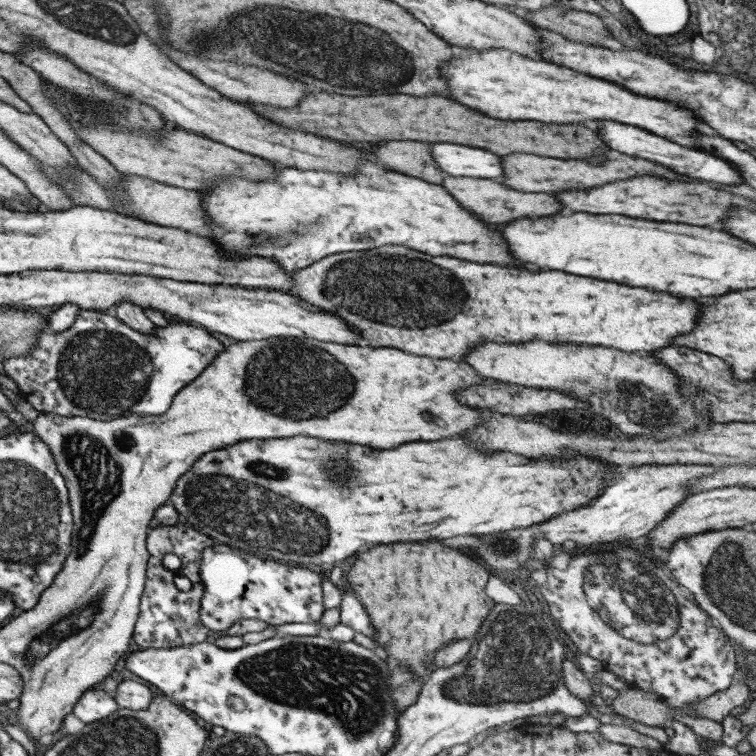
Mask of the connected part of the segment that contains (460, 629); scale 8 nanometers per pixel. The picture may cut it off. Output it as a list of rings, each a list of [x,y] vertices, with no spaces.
[[[418,542],[374,546],[363,549],[357,555],[358,558],[350,568],[345,583],[362,600],[370,616],[370,622],[378,636],[374,638],[374,642],[386,652],[388,660],[398,660],[400,666],[406,666],[410,672],[414,672],[423,680],[430,676],[430,664],[434,654],[450,642],[475,636],[495,605],[494,600],[485,592],[486,583],[490,578],[486,564],[466,556],[466,552],[454,552],[442,546],[440,542],[430,542],[426,546]]]

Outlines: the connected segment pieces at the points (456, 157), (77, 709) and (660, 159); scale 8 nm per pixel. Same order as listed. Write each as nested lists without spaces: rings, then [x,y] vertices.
[[[437,142],[432,143],[429,152],[448,175],[495,180],[504,177],[498,156],[482,148]]]
[[[90,688],[78,699],[71,713],[82,722],[90,724],[118,710],[120,706],[112,694],[102,689]]]
[[[594,121],[590,123],[594,129],[598,130],[602,142],[605,146],[610,148],[616,155],[626,154],[626,156],[634,156],[634,158],[644,158],[644,160],[650,160],[650,162],[656,162],[656,164],[664,164],[666,168],[670,168],[672,172],[678,172],[678,174],[686,174],[686,176],[692,176],[692,178],[700,178],[700,180],[708,180],[708,183],[719,182],[720,184],[738,185],[744,183],[742,180],[742,174],[740,170],[718,158],[718,156],[710,156],[706,152],[698,152],[698,150],[692,150],[692,148],[684,148],[684,146],[678,146],[666,138],[660,138],[656,134],[650,134],[646,130],[638,130],[636,126],[626,126],[616,121]]]

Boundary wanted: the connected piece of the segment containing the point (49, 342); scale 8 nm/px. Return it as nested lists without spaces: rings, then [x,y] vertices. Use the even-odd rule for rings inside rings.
[[[80,310],[70,328],[59,333],[44,331],[37,335],[37,346],[31,348],[29,353],[4,359],[4,370],[6,376],[18,385],[22,398],[40,413],[100,421],[131,415],[141,418],[161,416],[171,408],[178,391],[200,376],[206,366],[218,357],[226,342],[226,339],[204,327],[180,320],[168,320],[168,326],[157,327],[155,336],[141,333],[103,311]]]

